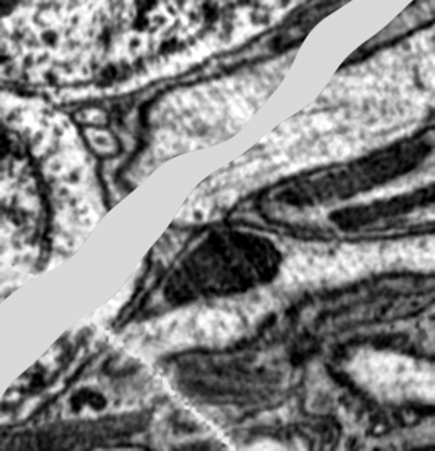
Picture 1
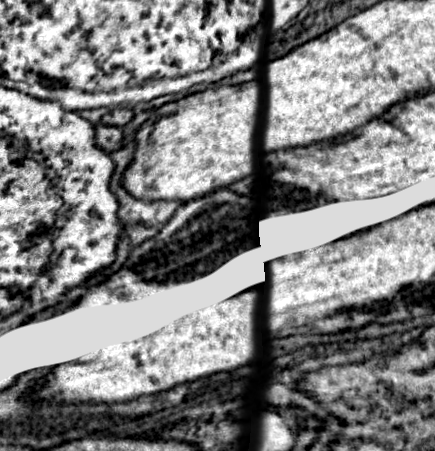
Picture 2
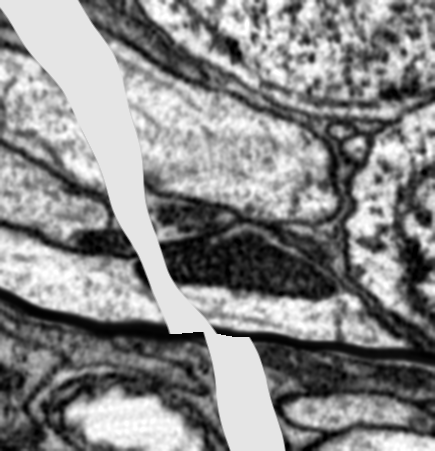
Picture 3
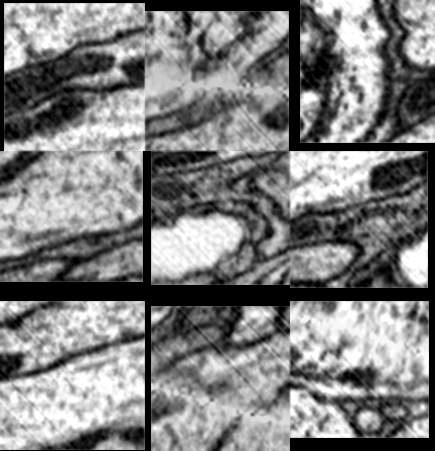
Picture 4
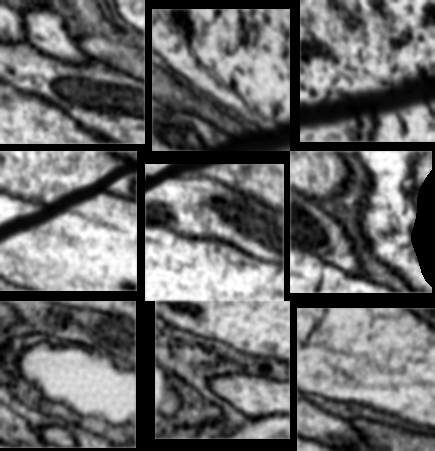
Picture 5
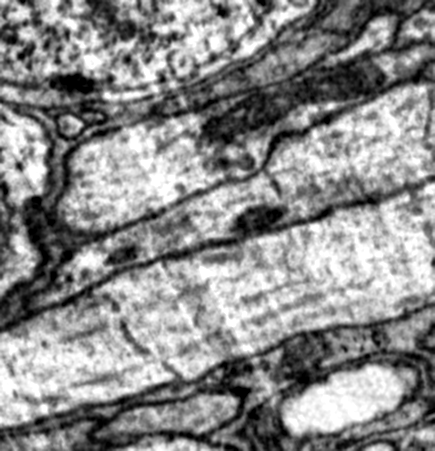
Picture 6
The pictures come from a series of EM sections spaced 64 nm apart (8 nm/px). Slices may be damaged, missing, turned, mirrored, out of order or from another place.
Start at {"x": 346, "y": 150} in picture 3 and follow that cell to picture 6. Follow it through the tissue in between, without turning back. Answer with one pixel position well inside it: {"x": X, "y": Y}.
{"x": 71, "y": 126}

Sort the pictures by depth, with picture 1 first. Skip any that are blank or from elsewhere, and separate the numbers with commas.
1, 2, 3, 4, 5, 6

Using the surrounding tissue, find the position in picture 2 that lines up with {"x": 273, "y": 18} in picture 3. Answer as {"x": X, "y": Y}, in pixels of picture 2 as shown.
{"x": 198, "y": 8}

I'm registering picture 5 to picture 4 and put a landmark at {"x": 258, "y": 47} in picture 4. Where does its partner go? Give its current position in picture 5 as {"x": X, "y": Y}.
{"x": 178, "y": 63}

